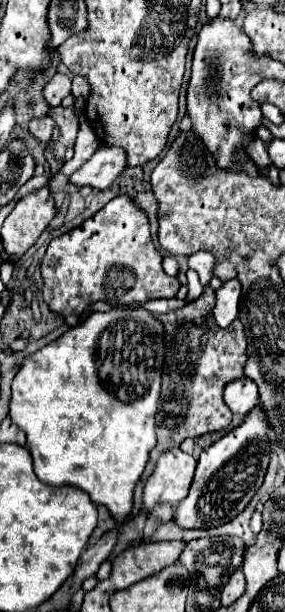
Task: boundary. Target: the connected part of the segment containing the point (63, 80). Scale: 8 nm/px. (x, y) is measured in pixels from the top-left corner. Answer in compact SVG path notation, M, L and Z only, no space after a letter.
M59 72L51 78L51 82L43 90L43 96L49 106L59 106L61 100L69 94L71 94L71 78L65 74L59 74Z

